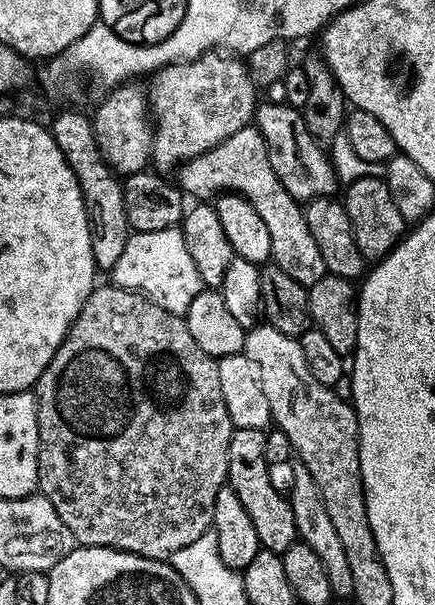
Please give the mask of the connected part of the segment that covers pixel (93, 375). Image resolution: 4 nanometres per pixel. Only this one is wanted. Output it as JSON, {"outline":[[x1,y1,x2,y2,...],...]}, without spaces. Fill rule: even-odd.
{"outline":[[112,284,94,285,83,308,77,314,77,319,65,335,61,347,55,352,45,371,41,373,41,379,37,381,35,387,35,397,37,427,41,441,37,452,39,494,51,500,55,512,59,512,59,520,63,520,63,524,67,524,67,528,72,532,74,543,122,550,144,558,169,560,175,552,187,548,187,544,195,544,195,540,199,540,203,532,210,530,213,524,215,498,219,490,226,486,229,477,229,449,235,427,231,416,227,416,227,404,223,404,217,359,207,356,207,352,203,352,203,348,195,344,191,332,187,332,187,324,182,315,172,314,159,308,159,304,133,290,124,290],[149,386,157,390,157,394,151,395,150,398]]}

